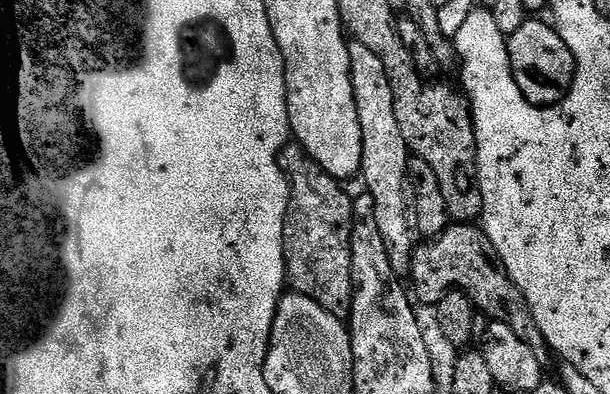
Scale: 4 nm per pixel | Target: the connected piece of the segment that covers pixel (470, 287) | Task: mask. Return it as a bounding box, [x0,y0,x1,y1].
[410,223,549,359]

